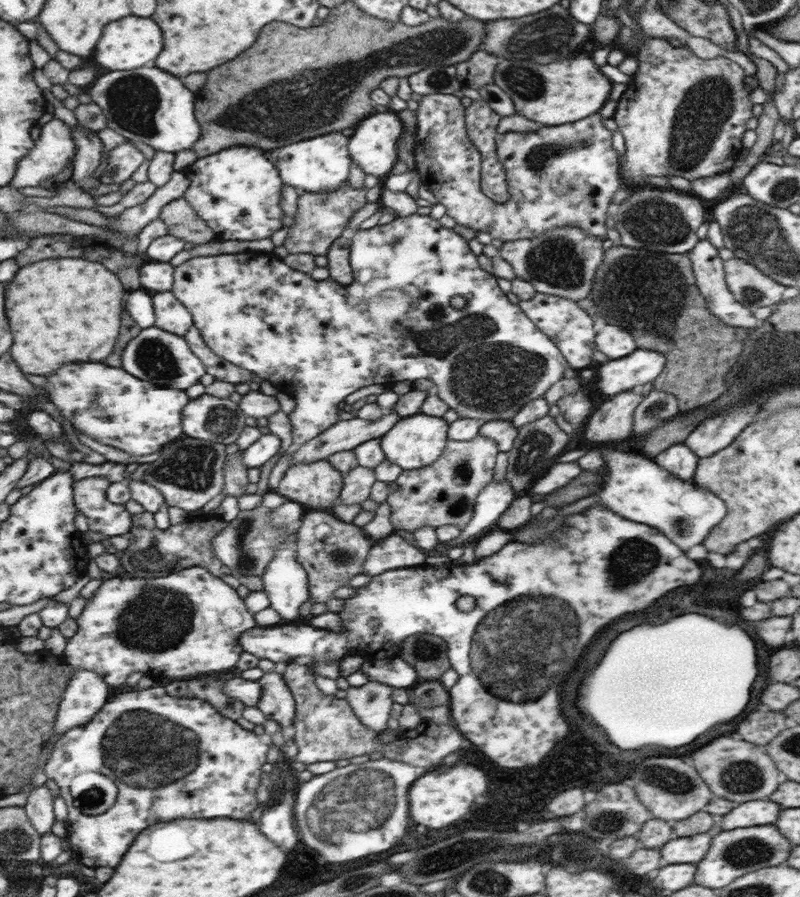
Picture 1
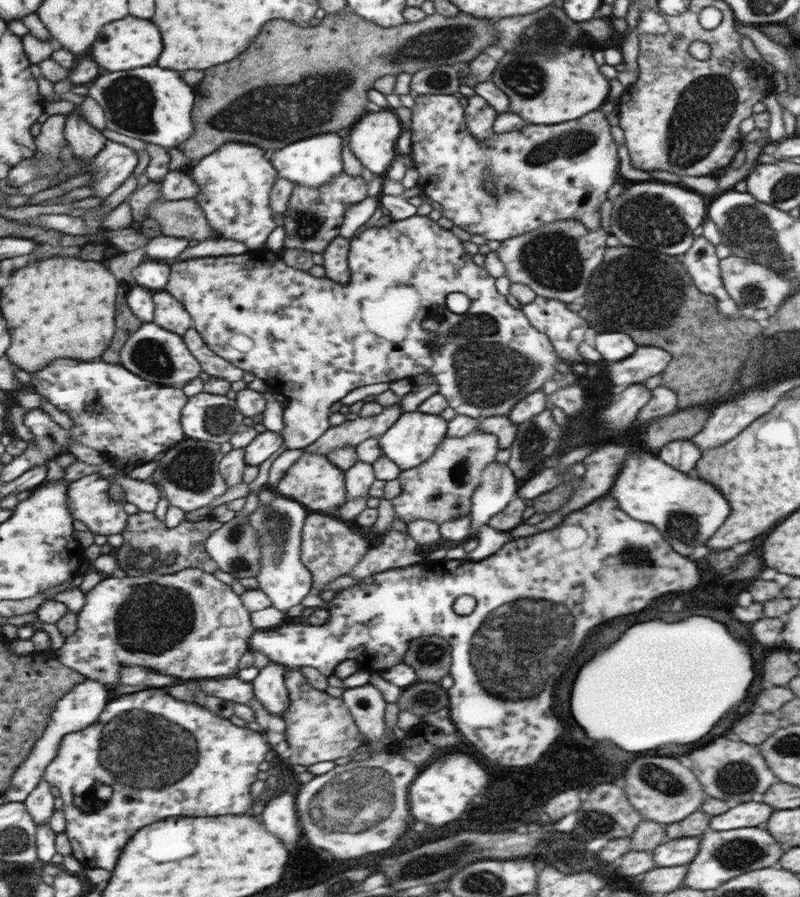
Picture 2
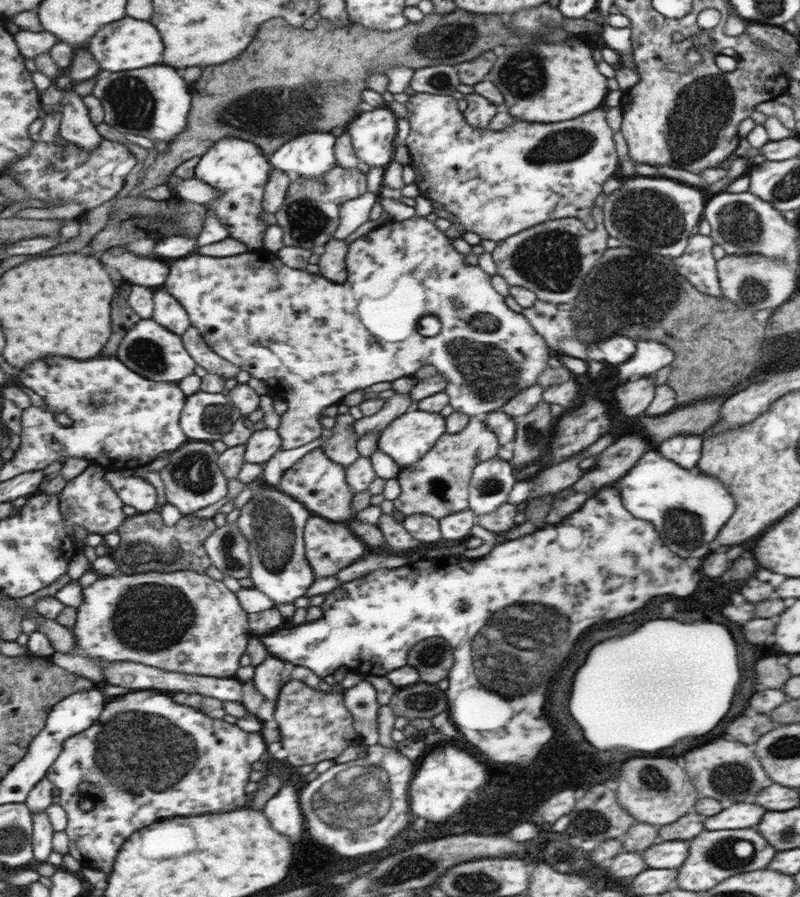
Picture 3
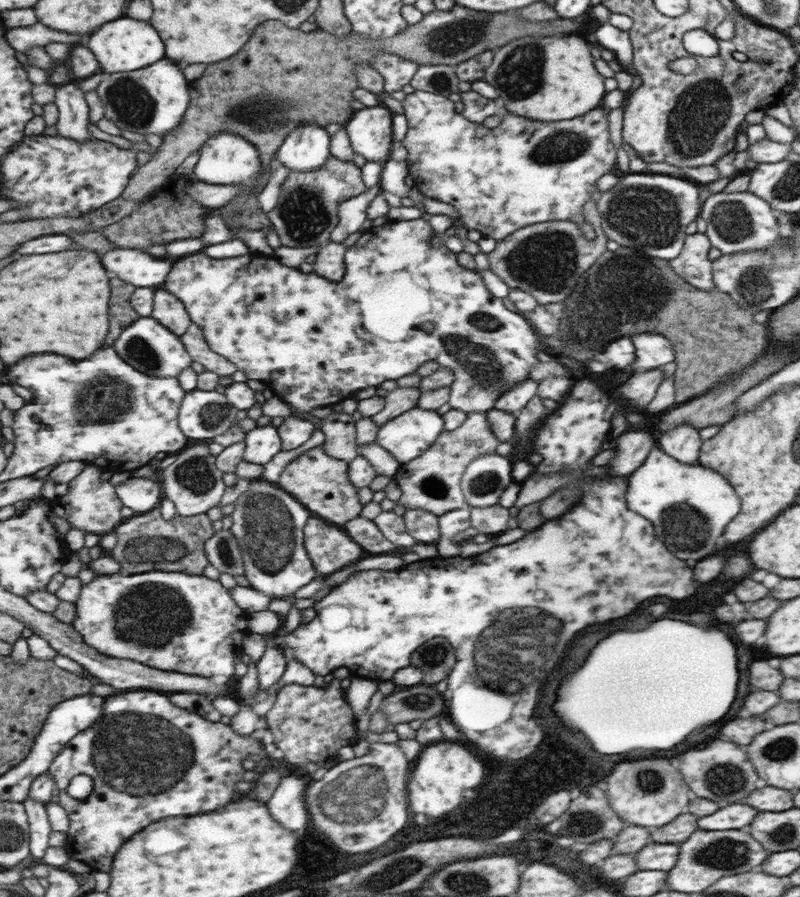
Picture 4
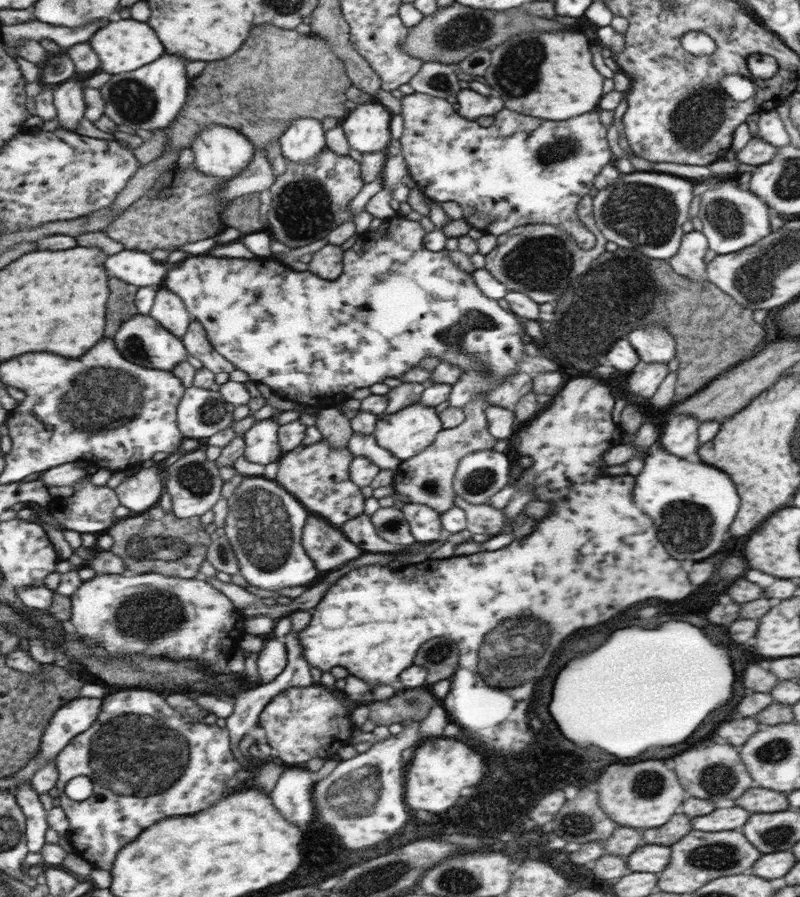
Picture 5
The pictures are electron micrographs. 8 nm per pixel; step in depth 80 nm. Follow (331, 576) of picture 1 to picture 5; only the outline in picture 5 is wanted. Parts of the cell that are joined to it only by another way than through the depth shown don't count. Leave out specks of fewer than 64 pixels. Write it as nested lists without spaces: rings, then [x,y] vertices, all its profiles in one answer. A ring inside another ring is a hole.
[[[314,514],[304,527],[302,543],[321,574],[337,570],[363,554],[343,531]]]

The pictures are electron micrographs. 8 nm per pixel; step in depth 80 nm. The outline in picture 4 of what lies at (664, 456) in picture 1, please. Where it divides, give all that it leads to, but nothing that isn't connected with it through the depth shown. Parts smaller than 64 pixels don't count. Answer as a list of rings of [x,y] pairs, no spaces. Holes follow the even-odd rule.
[[[680,424],[659,435],[656,445],[671,458],[693,465],[701,452],[702,440],[694,426]]]

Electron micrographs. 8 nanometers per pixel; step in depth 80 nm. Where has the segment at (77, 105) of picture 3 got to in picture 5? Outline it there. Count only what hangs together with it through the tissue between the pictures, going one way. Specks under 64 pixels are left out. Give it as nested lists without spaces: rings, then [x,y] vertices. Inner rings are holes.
[[[76,74],[65,83],[54,87],[54,103],[58,110],[60,128],[75,132],[79,120],[86,116],[86,80],[89,75]]]

